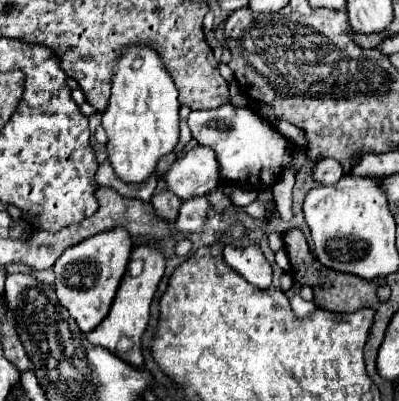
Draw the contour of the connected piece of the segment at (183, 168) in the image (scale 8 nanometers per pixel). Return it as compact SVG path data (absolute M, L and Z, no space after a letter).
M195 147L179 157L165 175L167 187L183 201L207 195L221 185L221 167L209 147Z

